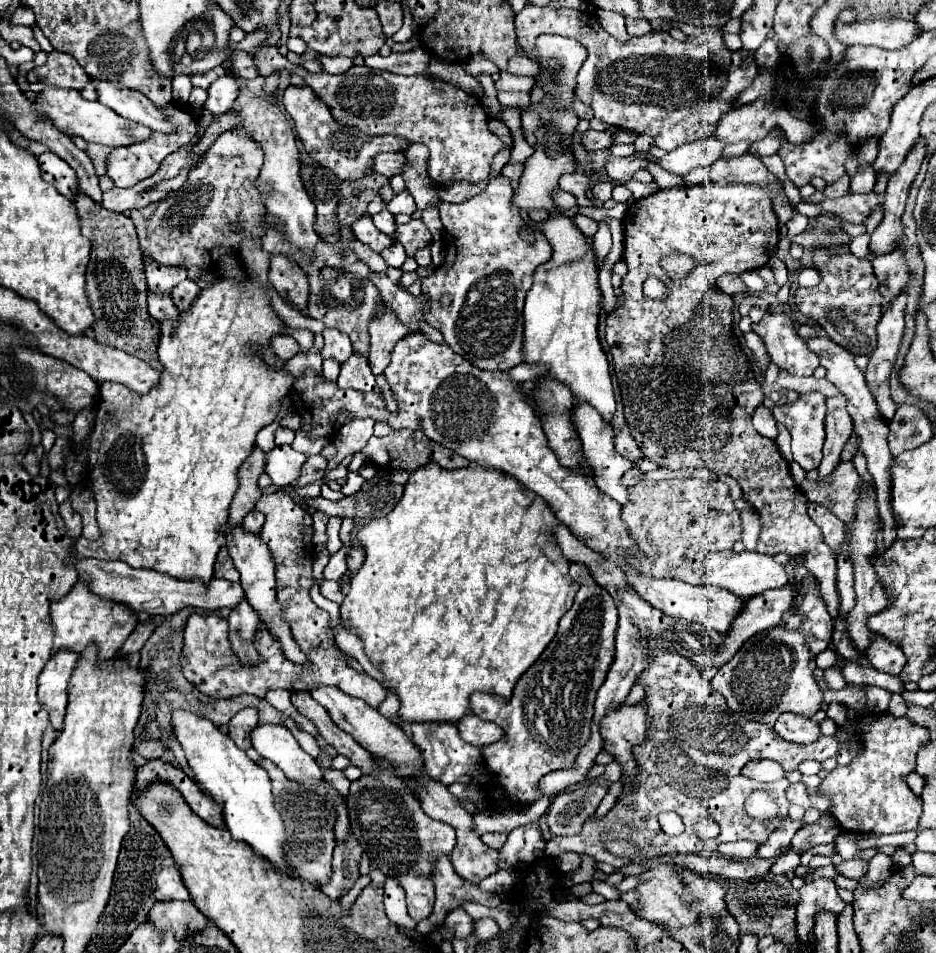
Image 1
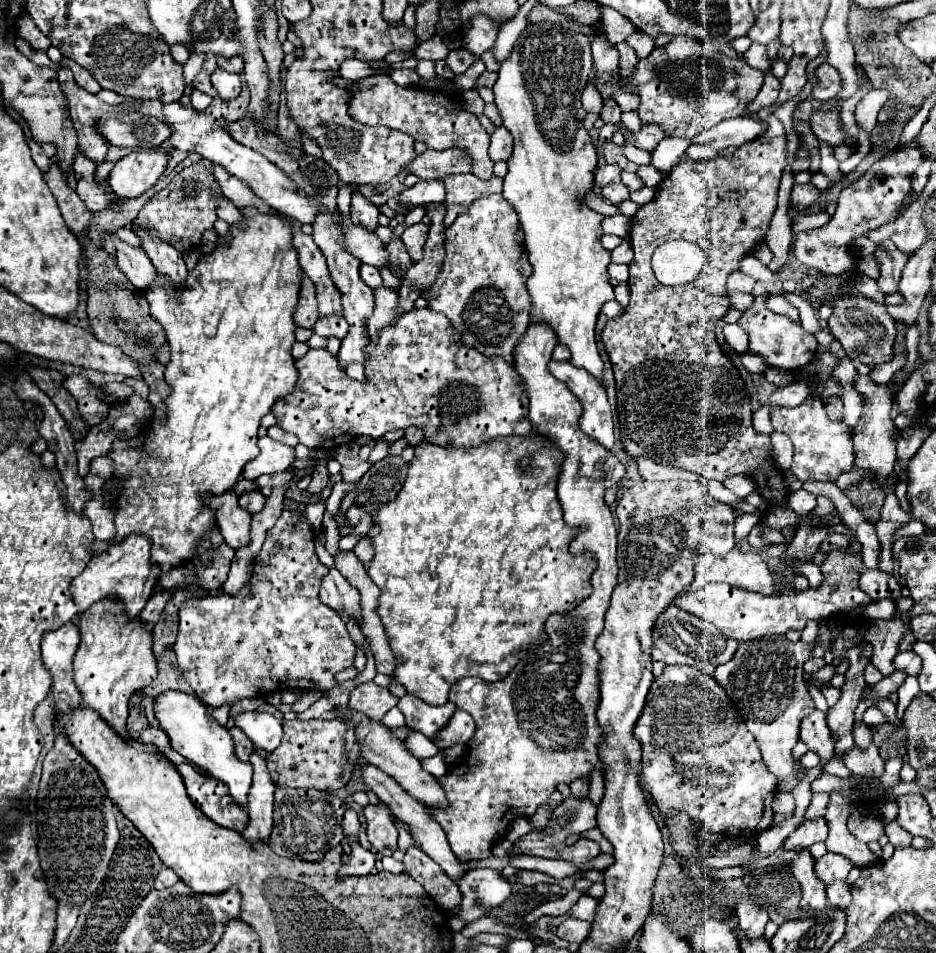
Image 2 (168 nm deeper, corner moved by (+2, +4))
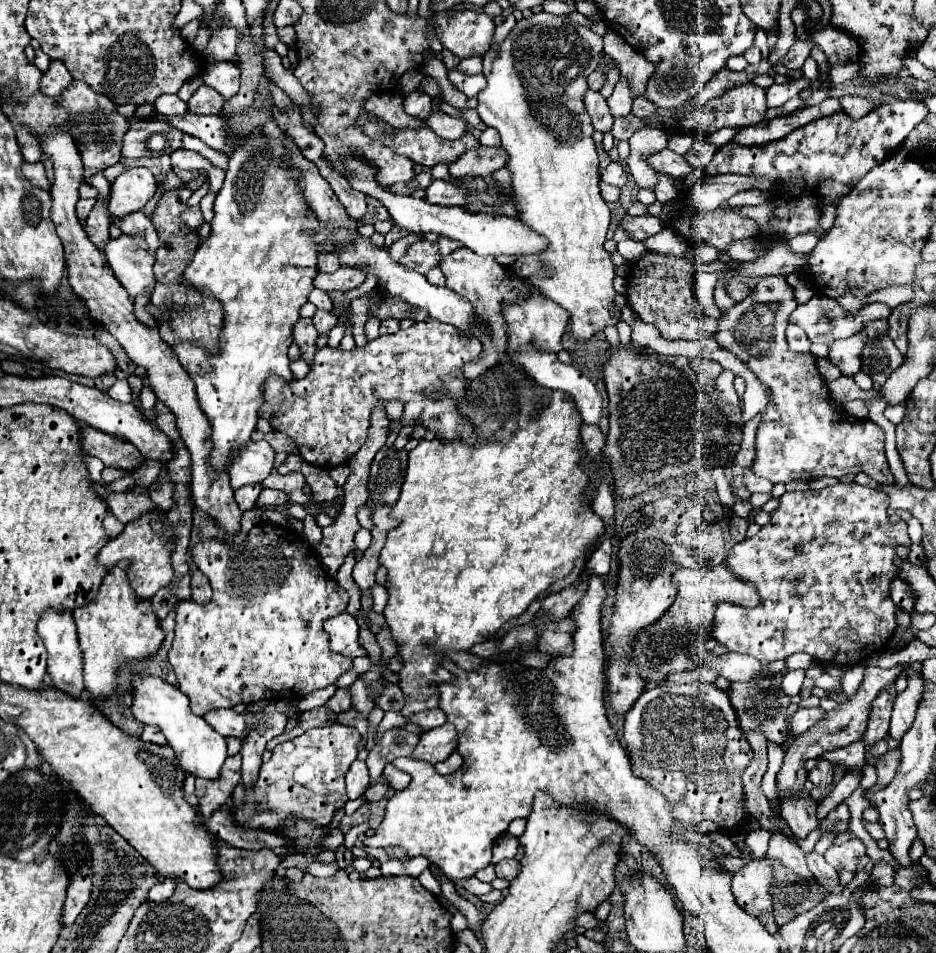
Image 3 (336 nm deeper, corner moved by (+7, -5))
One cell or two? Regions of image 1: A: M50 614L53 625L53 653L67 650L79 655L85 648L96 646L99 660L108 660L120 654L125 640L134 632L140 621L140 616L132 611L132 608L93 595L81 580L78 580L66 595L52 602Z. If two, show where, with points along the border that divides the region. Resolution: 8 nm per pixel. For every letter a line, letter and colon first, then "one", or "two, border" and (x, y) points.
A: one

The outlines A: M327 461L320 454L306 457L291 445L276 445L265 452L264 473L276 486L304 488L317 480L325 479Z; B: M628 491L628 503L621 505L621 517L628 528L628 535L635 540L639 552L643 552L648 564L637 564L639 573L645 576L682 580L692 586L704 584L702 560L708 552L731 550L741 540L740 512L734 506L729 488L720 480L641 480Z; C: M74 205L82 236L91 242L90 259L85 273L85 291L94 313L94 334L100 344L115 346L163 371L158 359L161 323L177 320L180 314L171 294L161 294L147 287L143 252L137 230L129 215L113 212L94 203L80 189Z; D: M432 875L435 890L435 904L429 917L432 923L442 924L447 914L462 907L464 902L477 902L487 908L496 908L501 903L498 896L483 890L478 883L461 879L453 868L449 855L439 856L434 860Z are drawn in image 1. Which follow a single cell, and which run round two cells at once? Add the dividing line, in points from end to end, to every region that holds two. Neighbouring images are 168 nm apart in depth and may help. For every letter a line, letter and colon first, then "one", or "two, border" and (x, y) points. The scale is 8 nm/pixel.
A: two, border (307, 457), (300, 467), (299, 476), (289, 485)
B: one
C: two, border (148, 288), (146, 290), (148, 311), (160, 323)
D: one

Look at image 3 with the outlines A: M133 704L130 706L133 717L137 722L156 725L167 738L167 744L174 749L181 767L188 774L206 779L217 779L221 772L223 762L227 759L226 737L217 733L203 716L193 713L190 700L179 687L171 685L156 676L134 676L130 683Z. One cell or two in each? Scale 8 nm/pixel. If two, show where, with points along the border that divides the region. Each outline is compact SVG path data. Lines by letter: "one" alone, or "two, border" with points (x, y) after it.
A: one

